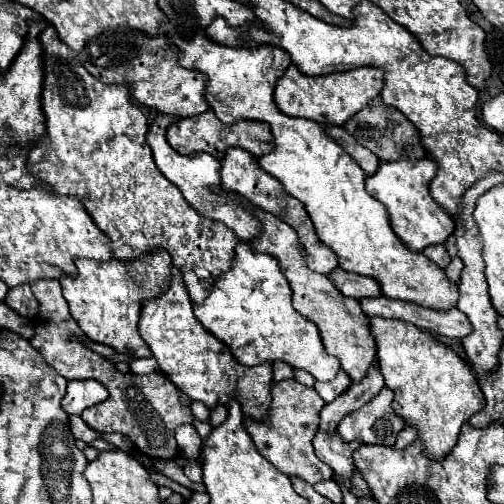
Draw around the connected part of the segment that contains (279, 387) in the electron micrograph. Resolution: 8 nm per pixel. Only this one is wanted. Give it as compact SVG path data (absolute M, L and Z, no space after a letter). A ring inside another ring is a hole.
M283 380L283 382L275 384L271 394L273 394L273 402L271 402L267 420L255 422L255 420L247 418L247 422L245 422L247 432L251 434L257 450L279 472L283 472L289 478L297 476L311 486L321 480L329 480L333 476L333 472L327 464L323 464L315 456L313 444L311 444L311 440L319 428L319 412L325 406L323 398L315 392L315 388L307 388L307 386L299 384L297 380Z

